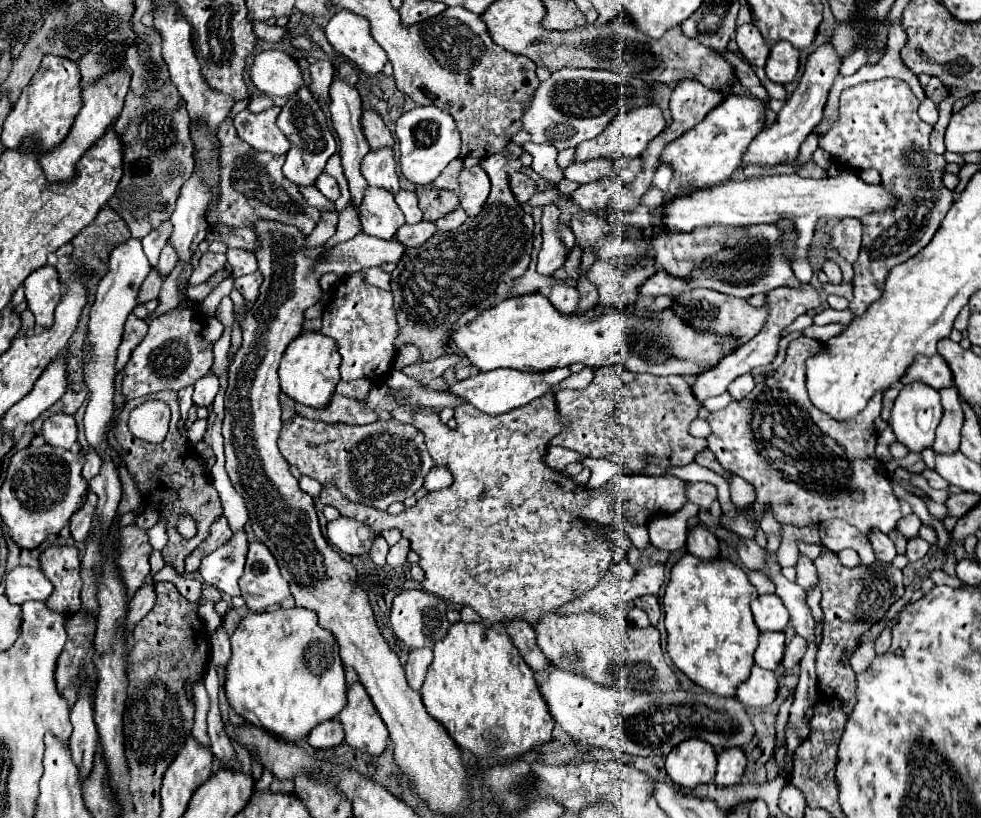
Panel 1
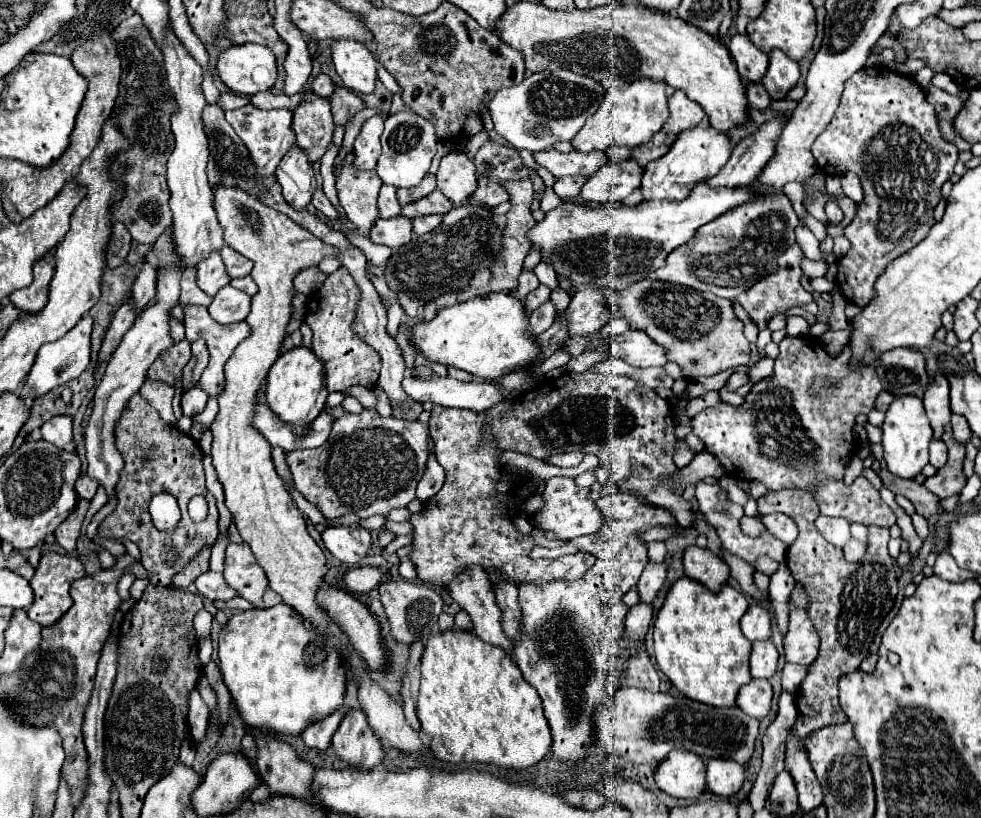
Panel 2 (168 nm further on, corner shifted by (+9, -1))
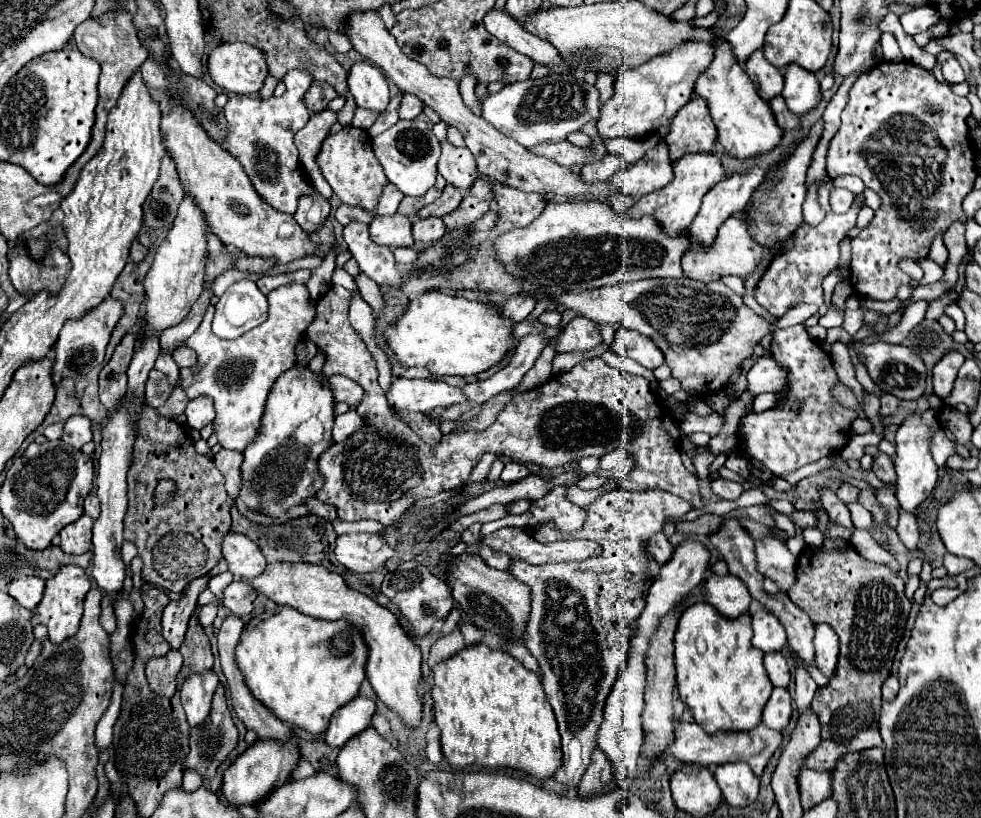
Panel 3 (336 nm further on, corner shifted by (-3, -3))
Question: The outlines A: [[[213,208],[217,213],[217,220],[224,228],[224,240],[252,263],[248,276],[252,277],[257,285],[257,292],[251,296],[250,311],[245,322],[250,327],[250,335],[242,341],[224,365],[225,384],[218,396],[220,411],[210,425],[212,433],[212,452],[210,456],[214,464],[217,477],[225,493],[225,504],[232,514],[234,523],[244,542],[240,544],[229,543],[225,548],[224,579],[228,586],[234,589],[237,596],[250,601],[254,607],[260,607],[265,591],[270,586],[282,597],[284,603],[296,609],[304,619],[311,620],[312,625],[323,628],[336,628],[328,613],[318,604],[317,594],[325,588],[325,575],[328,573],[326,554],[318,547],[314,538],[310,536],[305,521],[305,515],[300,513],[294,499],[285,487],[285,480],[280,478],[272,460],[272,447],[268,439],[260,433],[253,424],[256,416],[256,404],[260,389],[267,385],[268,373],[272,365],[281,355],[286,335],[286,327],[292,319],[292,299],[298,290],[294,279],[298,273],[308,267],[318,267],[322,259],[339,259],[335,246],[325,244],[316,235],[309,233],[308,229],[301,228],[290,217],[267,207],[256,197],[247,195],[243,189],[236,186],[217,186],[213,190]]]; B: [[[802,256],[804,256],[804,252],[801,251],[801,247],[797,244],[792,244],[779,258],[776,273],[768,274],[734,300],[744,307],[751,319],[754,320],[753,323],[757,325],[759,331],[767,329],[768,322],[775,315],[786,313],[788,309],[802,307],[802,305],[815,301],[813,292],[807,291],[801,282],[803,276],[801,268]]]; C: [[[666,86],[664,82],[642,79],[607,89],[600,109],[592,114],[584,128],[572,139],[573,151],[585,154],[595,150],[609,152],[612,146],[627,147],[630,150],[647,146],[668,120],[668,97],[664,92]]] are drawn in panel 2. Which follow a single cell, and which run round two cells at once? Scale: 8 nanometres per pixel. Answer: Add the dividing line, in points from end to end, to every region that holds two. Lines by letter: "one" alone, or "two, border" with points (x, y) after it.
A: two, border (243, 542), (248, 546), (256, 562), (264, 571), (269, 585)
B: one
C: one

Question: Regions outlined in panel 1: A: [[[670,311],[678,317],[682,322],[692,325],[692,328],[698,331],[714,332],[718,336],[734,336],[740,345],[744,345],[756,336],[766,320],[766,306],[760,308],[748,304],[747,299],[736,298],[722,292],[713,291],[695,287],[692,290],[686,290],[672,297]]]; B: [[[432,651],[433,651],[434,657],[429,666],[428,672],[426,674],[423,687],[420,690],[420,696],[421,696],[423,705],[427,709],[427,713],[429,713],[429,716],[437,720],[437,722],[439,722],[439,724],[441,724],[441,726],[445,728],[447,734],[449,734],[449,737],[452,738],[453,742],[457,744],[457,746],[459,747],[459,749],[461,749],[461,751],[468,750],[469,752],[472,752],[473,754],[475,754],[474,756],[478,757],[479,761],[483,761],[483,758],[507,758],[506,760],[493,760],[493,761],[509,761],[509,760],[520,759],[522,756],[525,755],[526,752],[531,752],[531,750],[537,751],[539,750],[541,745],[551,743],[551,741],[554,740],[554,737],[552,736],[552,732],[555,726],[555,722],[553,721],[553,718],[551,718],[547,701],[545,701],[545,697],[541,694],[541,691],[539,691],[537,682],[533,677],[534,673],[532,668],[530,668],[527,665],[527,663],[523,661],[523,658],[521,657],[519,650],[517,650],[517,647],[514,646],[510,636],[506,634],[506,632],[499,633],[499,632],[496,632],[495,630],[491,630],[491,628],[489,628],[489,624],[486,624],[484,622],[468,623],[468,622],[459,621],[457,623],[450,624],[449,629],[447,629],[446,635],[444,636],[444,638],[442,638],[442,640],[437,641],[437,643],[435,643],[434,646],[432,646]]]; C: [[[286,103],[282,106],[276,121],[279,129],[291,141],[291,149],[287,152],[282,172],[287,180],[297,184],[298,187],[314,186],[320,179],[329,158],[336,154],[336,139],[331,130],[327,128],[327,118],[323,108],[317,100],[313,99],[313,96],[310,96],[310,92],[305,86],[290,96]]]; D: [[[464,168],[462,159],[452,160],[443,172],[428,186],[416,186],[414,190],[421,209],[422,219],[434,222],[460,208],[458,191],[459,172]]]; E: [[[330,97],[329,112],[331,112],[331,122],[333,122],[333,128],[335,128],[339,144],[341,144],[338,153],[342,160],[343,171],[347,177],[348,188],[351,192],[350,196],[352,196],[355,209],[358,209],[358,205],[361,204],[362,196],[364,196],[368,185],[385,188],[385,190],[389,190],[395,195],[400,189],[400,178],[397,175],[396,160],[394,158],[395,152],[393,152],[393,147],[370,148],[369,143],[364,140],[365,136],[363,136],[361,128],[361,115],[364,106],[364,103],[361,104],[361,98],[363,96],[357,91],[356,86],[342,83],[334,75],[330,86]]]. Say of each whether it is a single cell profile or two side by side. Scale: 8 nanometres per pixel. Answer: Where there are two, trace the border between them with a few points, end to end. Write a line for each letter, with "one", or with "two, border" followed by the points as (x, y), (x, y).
A: one
B: one
C: one
D: two, border (429, 186), (443, 189), (456, 192)
E: two, border (370, 149), (364, 154), (359, 165), (360, 173), (368, 184)

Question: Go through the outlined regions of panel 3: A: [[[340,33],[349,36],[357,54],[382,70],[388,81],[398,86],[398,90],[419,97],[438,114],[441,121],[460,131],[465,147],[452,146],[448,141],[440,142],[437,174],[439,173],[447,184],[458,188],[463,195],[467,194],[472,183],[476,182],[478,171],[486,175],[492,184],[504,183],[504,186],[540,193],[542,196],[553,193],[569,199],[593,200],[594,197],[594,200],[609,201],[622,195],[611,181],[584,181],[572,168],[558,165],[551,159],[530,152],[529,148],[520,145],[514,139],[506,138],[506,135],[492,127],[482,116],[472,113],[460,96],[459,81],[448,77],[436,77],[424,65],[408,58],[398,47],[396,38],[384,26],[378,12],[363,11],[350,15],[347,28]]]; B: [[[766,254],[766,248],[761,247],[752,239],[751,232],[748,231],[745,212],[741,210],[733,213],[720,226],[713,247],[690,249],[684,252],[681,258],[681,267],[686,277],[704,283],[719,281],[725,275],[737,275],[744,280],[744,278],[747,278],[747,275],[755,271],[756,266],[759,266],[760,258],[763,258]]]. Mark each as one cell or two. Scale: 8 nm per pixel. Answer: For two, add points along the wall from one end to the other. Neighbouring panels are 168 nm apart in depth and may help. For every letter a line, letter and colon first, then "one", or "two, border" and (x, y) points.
A: two, border (465, 145), (475, 159), (477, 171)
B: one

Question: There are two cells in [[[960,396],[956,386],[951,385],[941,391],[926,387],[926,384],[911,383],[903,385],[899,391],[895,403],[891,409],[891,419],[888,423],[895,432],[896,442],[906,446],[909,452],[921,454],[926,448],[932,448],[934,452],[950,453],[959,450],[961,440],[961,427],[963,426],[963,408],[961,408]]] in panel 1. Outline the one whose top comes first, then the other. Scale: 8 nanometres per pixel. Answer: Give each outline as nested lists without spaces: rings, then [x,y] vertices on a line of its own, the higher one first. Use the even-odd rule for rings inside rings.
[[[911,383],[903,385],[891,409],[888,423],[895,432],[896,442],[906,446],[909,452],[921,454],[926,448],[932,448],[936,438],[936,428],[942,418],[942,406],[939,391],[926,387],[926,384]]]
[[[951,385],[939,391],[942,406],[942,418],[936,428],[934,452],[950,453],[959,450],[961,427],[963,426],[963,408],[956,386]]]

